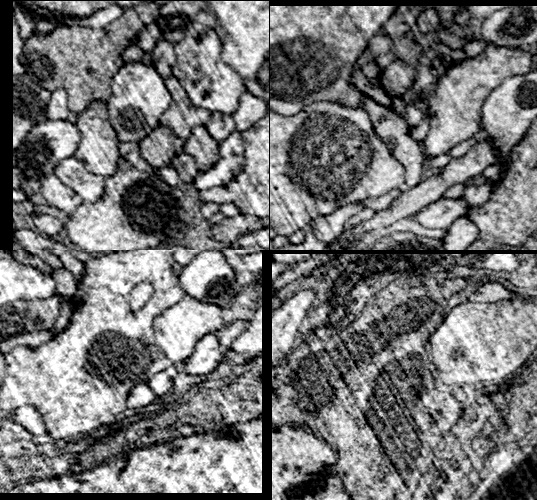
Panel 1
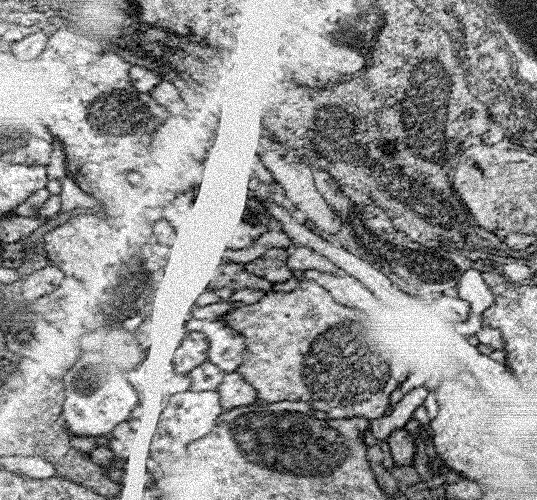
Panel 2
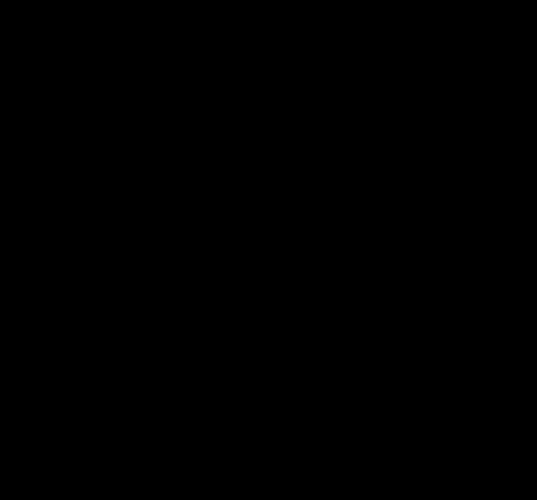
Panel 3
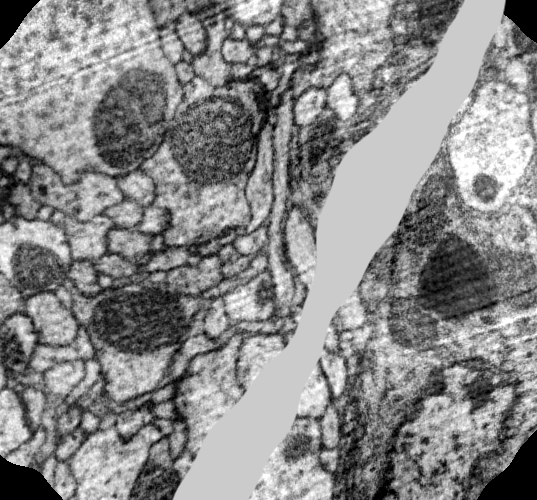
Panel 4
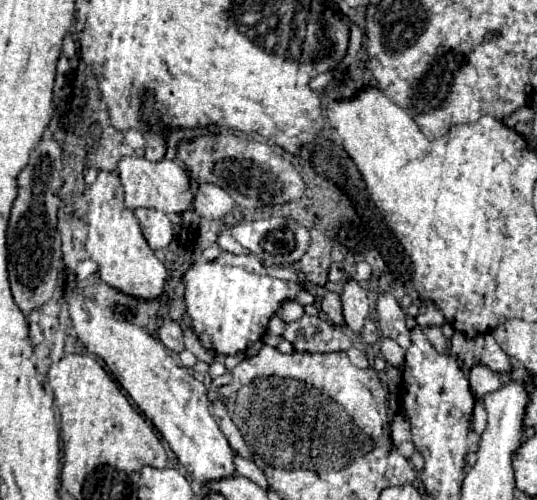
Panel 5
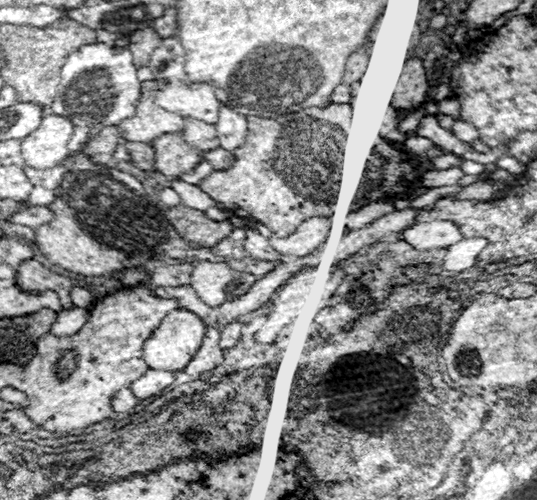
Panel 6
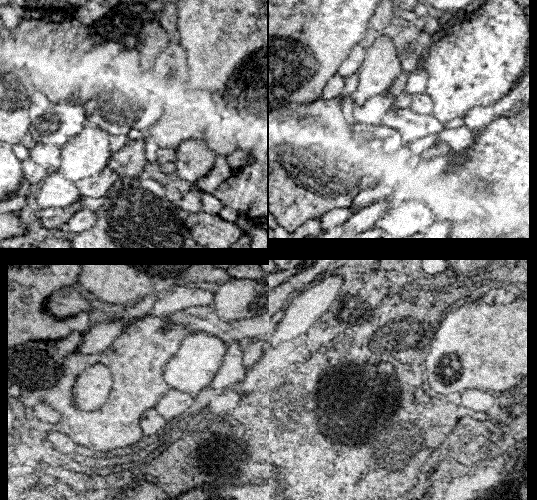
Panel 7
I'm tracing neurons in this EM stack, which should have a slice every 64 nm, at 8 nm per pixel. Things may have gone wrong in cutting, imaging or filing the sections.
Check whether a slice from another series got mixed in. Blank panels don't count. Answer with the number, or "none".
5

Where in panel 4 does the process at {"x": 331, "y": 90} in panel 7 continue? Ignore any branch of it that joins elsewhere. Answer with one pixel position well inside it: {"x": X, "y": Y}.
{"x": 185, "y": 72}

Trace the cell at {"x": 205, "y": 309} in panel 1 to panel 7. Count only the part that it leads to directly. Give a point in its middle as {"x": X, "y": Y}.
{"x": 193, "y": 369}

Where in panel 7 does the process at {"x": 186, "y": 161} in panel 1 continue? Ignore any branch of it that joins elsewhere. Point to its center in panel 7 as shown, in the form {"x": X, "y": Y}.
{"x": 166, "y": 159}

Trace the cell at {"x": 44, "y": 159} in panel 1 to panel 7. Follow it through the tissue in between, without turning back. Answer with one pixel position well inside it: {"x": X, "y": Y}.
{"x": 64, "y": 121}

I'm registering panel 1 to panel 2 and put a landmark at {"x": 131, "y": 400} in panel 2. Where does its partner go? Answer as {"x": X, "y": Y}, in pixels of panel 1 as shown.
{"x": 168, "y": 96}

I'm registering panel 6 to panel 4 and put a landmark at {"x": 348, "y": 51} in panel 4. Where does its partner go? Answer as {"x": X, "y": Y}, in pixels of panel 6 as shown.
{"x": 516, "y": 226}

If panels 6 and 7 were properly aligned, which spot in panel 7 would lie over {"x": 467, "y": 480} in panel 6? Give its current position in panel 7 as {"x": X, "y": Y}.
{"x": 437, "y": 486}

